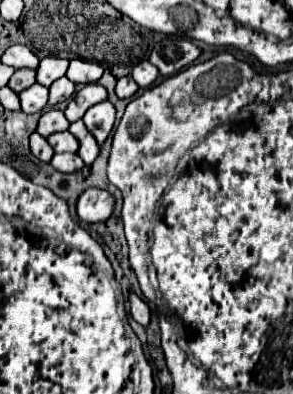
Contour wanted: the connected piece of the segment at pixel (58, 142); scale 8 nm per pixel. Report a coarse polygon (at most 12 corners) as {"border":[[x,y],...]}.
{"border":[[70,131],[50,135],[56,153],[76,153],[80,147]]}

